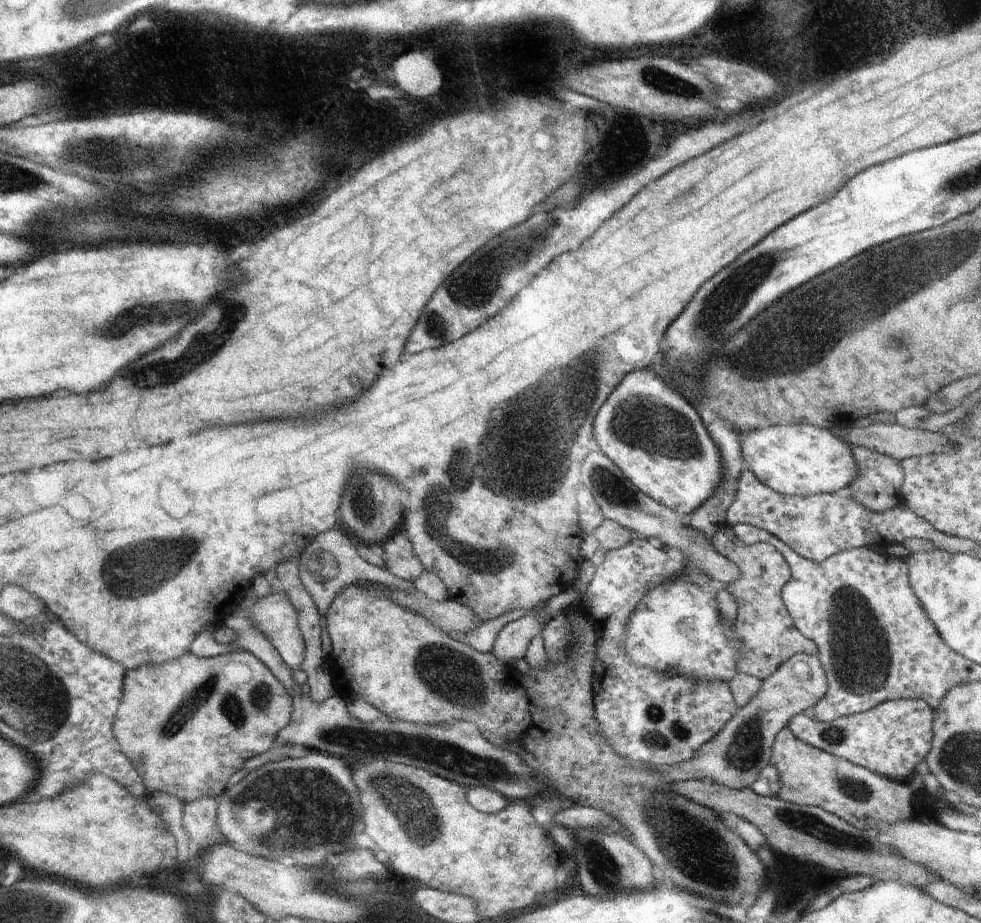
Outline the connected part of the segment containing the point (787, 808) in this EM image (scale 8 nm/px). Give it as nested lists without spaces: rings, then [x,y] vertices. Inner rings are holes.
[[[706,780],[676,781],[666,783],[662,788],[700,806],[711,808],[720,816],[728,814],[728,817],[742,817],[752,822],[767,838],[771,849],[780,850],[786,856],[816,865],[829,873],[842,873],[844,876],[870,875],[880,881],[896,880],[921,888],[940,881],[927,866],[905,859],[888,835],[878,834],[868,828],[859,829],[823,808],[789,803],[776,797],[763,797],[752,789],[731,789]]]

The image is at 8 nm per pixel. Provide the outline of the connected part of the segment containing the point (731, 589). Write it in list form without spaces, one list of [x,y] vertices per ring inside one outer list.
[[[730,525],[720,529],[710,540],[710,544],[741,570],[738,580],[722,586],[717,591],[720,611],[727,619],[732,622],[735,620],[735,629],[743,638],[740,642],[739,672],[762,681],[796,653],[816,657],[818,654],[816,644],[798,632],[781,597],[781,588],[791,579],[790,567],[782,554],[765,542],[745,543],[734,534]]]

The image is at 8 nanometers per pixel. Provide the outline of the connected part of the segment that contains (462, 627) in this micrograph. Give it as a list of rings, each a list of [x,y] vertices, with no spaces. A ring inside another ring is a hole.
[[[395,589],[388,590],[399,605],[412,609],[415,614],[423,614],[431,623],[454,638],[466,640],[467,632],[482,622],[471,608],[459,601],[450,598],[435,601],[418,590],[409,595]]]

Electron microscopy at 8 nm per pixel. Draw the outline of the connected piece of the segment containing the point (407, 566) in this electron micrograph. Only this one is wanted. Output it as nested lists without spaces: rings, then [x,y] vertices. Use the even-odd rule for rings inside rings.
[[[406,532],[392,535],[392,538],[381,544],[379,553],[385,569],[395,577],[415,581],[425,571]]]

